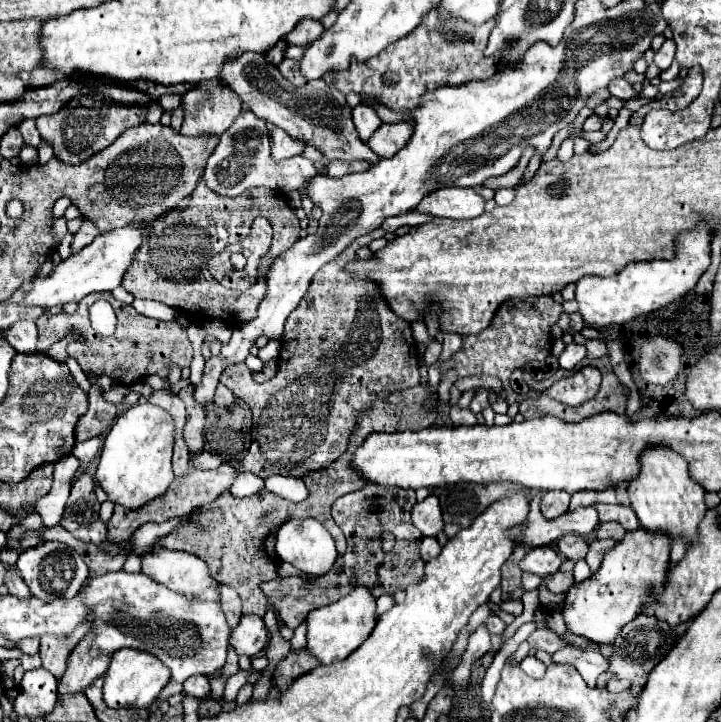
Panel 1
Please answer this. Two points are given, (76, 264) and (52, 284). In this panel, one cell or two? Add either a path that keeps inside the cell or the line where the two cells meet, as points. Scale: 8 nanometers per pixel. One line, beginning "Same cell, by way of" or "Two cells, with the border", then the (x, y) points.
Same cell, by way of (64, 275)

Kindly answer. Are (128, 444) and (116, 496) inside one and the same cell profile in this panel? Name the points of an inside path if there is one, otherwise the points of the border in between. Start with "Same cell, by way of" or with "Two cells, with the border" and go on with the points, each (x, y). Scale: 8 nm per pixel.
Same cell, by way of (113, 485)

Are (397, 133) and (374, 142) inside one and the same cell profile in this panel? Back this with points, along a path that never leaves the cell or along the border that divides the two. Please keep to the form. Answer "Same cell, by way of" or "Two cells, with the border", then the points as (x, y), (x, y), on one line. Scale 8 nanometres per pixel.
Same cell, by way of (388, 142)

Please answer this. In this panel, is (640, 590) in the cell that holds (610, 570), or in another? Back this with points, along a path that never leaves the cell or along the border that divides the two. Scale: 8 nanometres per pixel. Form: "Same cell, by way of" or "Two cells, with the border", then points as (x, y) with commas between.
Same cell, by way of (628, 579)

